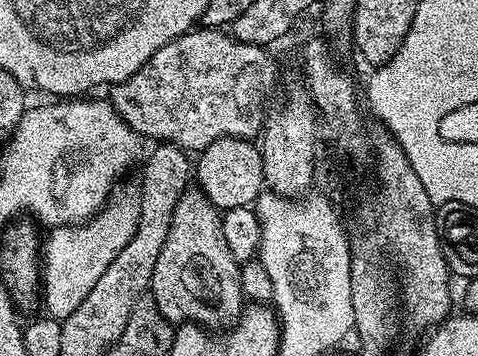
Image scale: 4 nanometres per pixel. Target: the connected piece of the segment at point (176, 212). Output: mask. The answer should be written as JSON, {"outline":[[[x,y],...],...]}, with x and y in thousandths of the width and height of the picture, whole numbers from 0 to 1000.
{"outline":[[[393,528],[362,590],[354,663],[345,663],[345,697],[337,697],[337,719],[328,719],[312,823],[328,843],[328,865],[337,865],[345,899],[458,933],[458,924],[490,916],[508,882],[513,840],[502,744],[487,708],[479,708],[464,598],[433,559],[425,534]]]}

